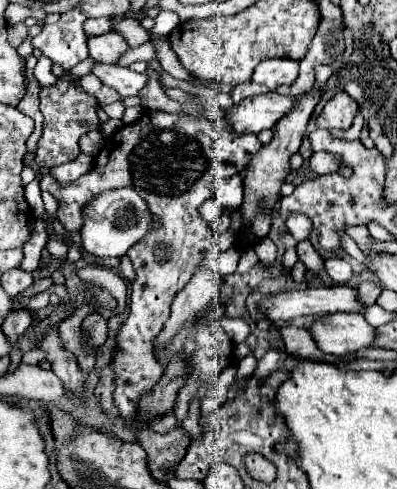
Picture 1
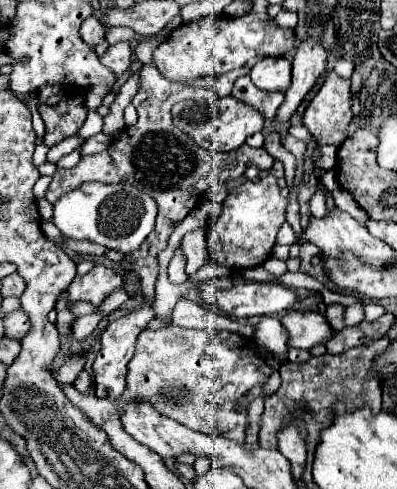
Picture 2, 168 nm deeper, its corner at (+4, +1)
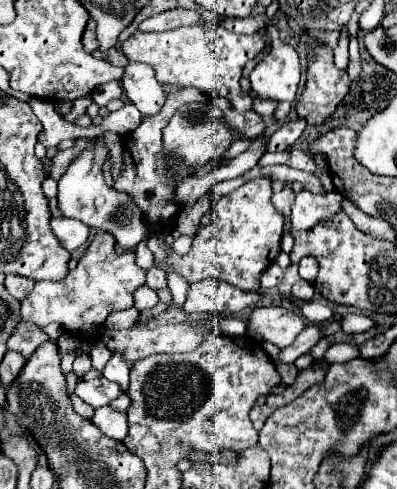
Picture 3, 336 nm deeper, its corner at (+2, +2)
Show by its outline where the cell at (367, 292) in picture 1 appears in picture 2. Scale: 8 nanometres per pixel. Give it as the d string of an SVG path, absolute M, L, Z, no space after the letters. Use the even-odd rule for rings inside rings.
M329 304L329 306L327 306L325 316L327 316L329 324L333 326L333 330L337 330L337 332L345 328L345 318L343 318L343 314L345 314L345 306L343 306L343 304Z

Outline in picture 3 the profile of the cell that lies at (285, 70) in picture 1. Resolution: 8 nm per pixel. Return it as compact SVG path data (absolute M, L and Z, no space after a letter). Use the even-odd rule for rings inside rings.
M273 27L269 29L269 35L273 39L273 47L269 55L263 61L259 61L257 67L251 71L251 87L253 91L269 99L293 103L301 75L299 57L291 45L279 39Z

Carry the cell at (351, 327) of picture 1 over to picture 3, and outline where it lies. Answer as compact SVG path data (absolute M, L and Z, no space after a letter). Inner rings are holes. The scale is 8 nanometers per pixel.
M255 307L247 319L245 335L263 343L269 341L277 347L287 347L303 331L303 321L291 309L283 307Z

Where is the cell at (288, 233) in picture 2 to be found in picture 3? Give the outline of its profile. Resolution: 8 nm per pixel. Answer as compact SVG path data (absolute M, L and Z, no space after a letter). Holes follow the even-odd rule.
M285 183L283 190L279 193L274 193L271 200L274 207L280 211L287 220L290 220L291 203L293 203L294 198L295 194L291 185L289 185L289 183Z

